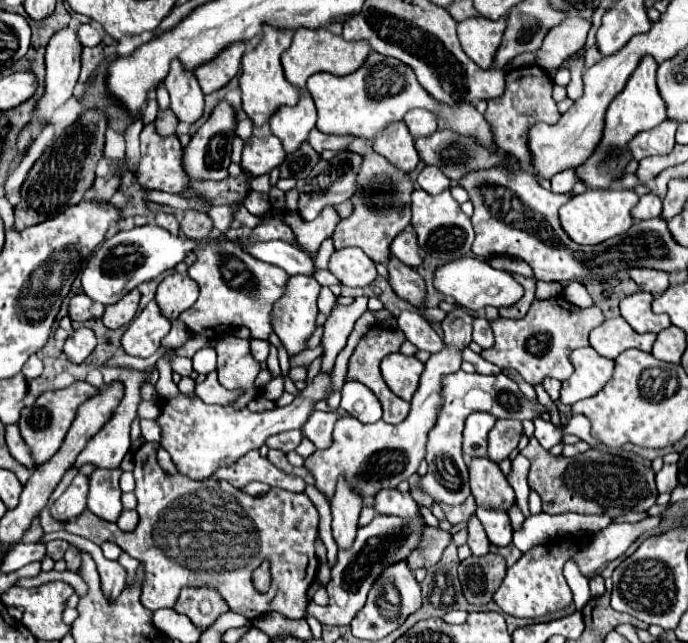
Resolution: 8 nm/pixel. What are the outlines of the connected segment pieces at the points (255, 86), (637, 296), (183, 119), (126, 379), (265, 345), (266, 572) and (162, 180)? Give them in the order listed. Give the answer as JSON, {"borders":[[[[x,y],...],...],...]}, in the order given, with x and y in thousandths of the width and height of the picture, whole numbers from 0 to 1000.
{"borders":[[[[384,42],[384,61],[381,67],[366,79],[355,82],[352,89],[352,117],[349,117],[349,142],[352,142],[352,166],[369,198],[381,198],[407,166],[413,163],[430,163],[436,154],[436,142],[422,132],[413,120],[407,86],[422,73],[424,54],[422,48],[407,48],[398,42]]],[[[922,456],[901,468],[901,490],[913,499],[913,505],[924,518],[959,518],[962,512],[974,509],[974,496],[968,490],[953,490],[945,481],[948,459],[945,456]]],[[[250,95],[250,107],[238,123],[247,145],[247,170],[262,191],[285,191],[297,176],[297,145],[279,110],[267,110],[259,95]]],[[[145,571],[148,583],[151,583],[151,596],[169,596],[174,593],[180,599],[180,617],[174,624],[174,630],[169,633],[169,639],[163,642],[163,649],[154,655],[154,661],[148,664],[148,670],[142,670],[128,692],[119,698],[119,705],[110,711],[108,723],[122,723],[122,720],[137,720],[140,726],[151,726],[151,729],[169,729],[174,726],[174,717],[180,714],[180,708],[186,705],[189,695],[189,658],[198,652],[201,627],[203,627],[203,602],[218,589],[218,580],[224,577],[224,571],[215,571],[209,577],[198,577],[198,574],[160,574],[160,571]]],[[[366,527],[363,543],[366,543],[366,552],[369,552],[369,558],[372,558],[375,565],[387,565],[390,549],[392,549],[392,533],[390,533],[390,530],[375,530],[375,527]]],[[[384,872],[372,888],[369,888],[369,913],[372,919],[387,922],[392,913],[392,872]]],[[[224,191],[203,207],[203,260],[198,278],[212,294],[265,300],[276,291],[276,275],[265,260],[265,226],[259,213],[233,213]]]]}

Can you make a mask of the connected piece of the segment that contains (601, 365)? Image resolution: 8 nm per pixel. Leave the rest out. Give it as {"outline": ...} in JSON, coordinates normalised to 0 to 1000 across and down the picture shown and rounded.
{"outline":[[[860,540],[834,543],[828,549],[828,565],[834,568],[834,580],[828,589],[817,593],[814,605],[814,624],[820,630],[834,630],[837,624],[869,611],[892,577],[892,561],[869,552]]]}

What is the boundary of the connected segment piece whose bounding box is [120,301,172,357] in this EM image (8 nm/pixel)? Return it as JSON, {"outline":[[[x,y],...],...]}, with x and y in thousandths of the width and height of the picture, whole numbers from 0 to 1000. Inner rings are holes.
{"outline":[[[218,468],[212,481],[189,502],[183,518],[177,521],[177,543],[192,555],[218,555],[233,530],[247,515],[247,499],[233,490],[227,468]]]}

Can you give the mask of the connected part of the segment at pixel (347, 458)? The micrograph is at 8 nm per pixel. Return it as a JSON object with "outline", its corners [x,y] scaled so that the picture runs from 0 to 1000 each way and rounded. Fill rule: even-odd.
{"outline":[[[660,481],[642,499],[645,530],[648,540],[619,561],[619,574],[610,586],[610,602],[602,611],[596,645],[581,661],[564,661],[555,652],[541,661],[526,661],[520,652],[503,645],[488,655],[485,664],[485,689],[471,701],[456,701],[445,714],[445,729],[453,733],[459,745],[459,757],[477,776],[485,770],[488,748],[494,736],[503,739],[506,751],[512,751],[532,782],[552,764],[552,760],[573,760],[581,748],[602,739],[610,726],[610,717],[619,708],[619,683],[625,664],[637,655],[637,639],[642,636],[642,583],[663,580],[672,565],[672,543],[677,543],[686,530],[686,493],[677,490],[672,481]]]}

